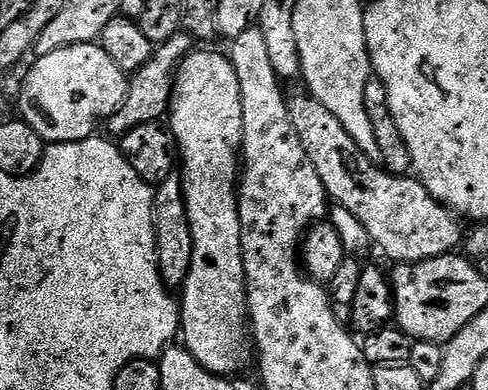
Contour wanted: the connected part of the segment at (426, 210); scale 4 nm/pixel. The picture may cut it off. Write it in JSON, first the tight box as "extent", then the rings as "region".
{"extent":[286,92,464,263],"region":[[[309,92],[301,93],[290,94],[286,107],[292,128],[296,128],[296,136],[300,136],[300,144],[304,144],[304,152],[308,152],[312,168],[316,168],[316,176],[320,176],[320,184],[324,184],[327,199],[348,208],[364,224],[375,247],[391,258],[391,263],[423,262],[457,251],[464,238],[463,223],[437,202],[417,177],[388,174],[381,165],[364,156],[352,136],[344,132],[340,120]]]}

